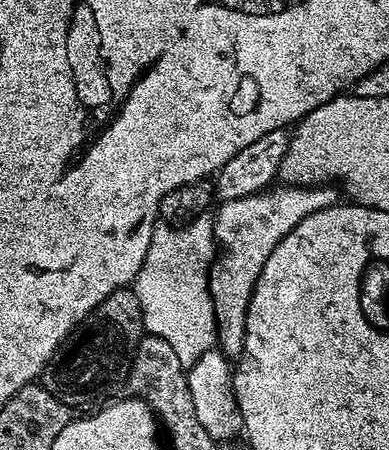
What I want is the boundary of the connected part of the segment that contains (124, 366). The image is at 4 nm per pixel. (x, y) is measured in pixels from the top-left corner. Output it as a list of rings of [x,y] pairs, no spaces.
[[[131,288],[114,291],[85,320],[81,321],[78,328],[69,336],[68,340],[56,350],[52,360],[44,368],[42,384],[54,399],[58,399],[64,405],[77,407],[76,405],[88,405],[91,401],[103,402],[111,398],[119,385],[123,386],[128,380],[128,372],[132,366],[132,352],[138,347],[143,337],[144,320],[142,319],[142,307],[138,303],[138,295]]]

